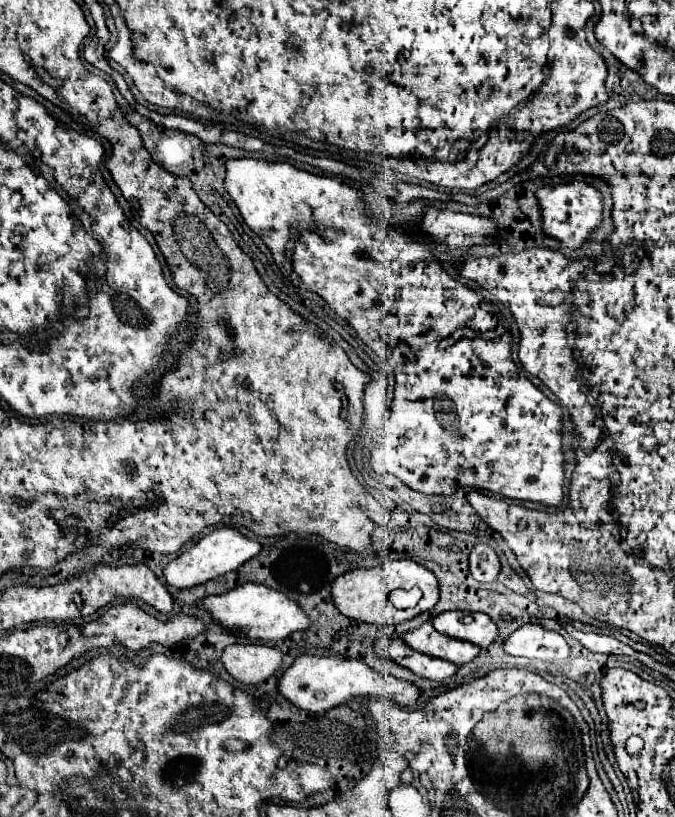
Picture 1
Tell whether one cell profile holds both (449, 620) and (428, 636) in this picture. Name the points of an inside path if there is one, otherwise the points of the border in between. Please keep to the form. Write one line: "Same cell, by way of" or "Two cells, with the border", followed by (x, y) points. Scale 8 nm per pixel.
Two cells, with the border (431, 622), (431, 624), (434, 626), (434, 629), (436, 629), (438, 633), (442, 633), (442, 635), (454, 637), (454, 639), (459, 640)

